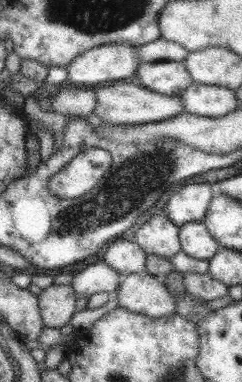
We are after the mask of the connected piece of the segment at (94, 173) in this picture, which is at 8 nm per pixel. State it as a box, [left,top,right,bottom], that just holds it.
[48,148,111,201]

